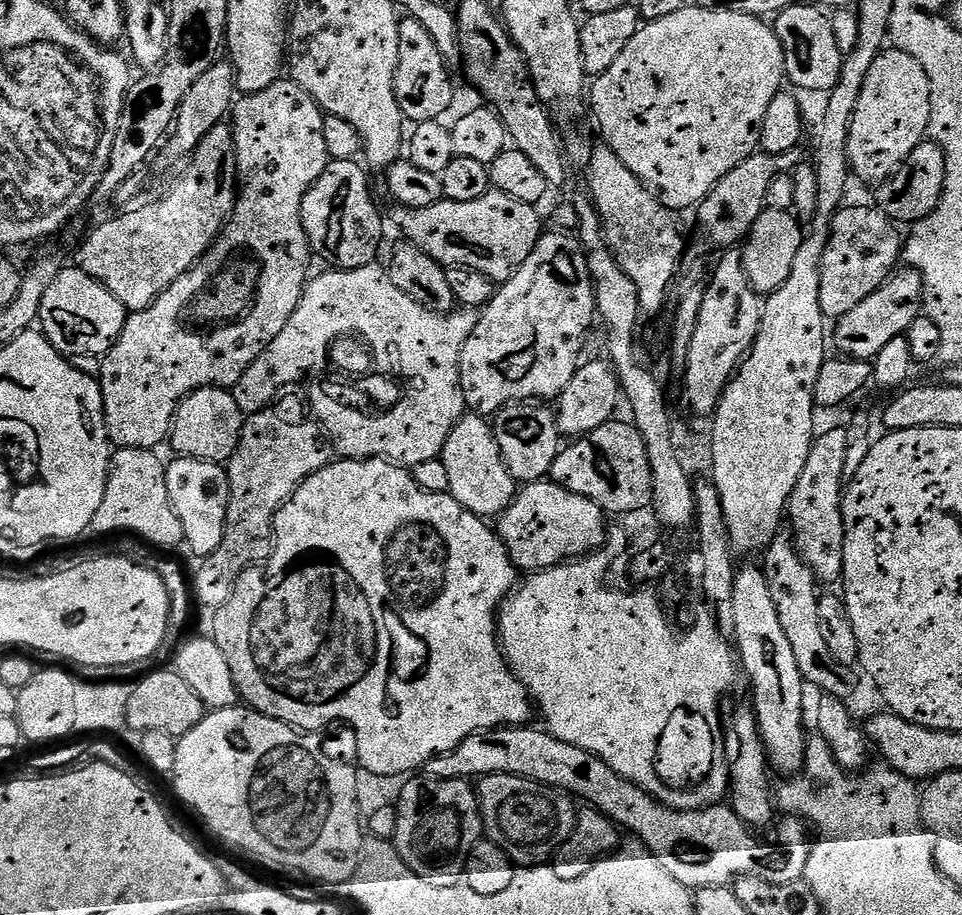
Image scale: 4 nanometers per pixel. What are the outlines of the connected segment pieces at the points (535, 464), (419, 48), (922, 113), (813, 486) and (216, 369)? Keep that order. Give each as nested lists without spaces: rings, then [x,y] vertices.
[[[544,402],[507,404],[494,417],[496,441],[510,474],[521,485],[545,479],[552,471],[552,463],[562,447],[556,413]]]
[[[411,18],[401,19],[398,38],[398,70],[394,78],[394,90],[405,121],[421,124],[427,120],[444,118],[456,96],[452,89],[452,76],[448,73],[449,61],[445,60],[434,44],[430,30],[426,30],[422,22]]]
[[[895,46],[881,52],[862,82],[858,106],[850,122],[848,162],[851,171],[860,180],[869,180],[872,186],[890,179],[906,162],[916,147],[923,144],[928,134],[930,106],[930,78],[922,70],[922,62]]]
[[[847,427],[832,428],[829,432],[821,431],[816,439],[812,441],[810,458],[806,458],[806,466],[802,470],[802,478],[798,478],[798,486],[794,486],[786,509],[786,516],[790,524],[792,520],[792,525],[790,526],[797,547],[800,549],[804,560],[811,565],[817,581],[824,586],[832,586],[835,580],[837,583],[844,575],[844,494],[846,491],[844,471],[846,470],[847,449]]]
[[[291,78],[276,80],[270,86],[266,86],[257,92],[241,95],[235,101],[230,113],[230,127],[232,129],[232,141],[236,147],[236,167],[242,177],[242,187],[239,189],[236,204],[232,207],[232,215],[228,217],[216,240],[209,245],[207,252],[192,268],[179,276],[149,308],[129,315],[118,342],[114,342],[114,346],[101,359],[98,379],[104,399],[106,430],[109,440],[116,448],[159,449],[159,444],[163,440],[165,443],[169,439],[176,405],[199,388],[227,388],[229,390],[233,388],[238,382],[238,378],[242,378],[242,374],[252,365],[254,358],[258,358],[258,354],[262,354],[262,350],[266,350],[266,346],[270,346],[270,342],[274,342],[274,338],[278,338],[278,333],[282,330],[282,326],[286,326],[290,314],[294,314],[294,310],[304,293],[304,286],[310,279],[310,271],[308,272],[310,249],[306,230],[302,226],[302,202],[304,195],[310,190],[310,186],[324,173],[330,162],[326,150],[325,115],[326,113],[320,107],[320,103],[302,85],[295,84]]]

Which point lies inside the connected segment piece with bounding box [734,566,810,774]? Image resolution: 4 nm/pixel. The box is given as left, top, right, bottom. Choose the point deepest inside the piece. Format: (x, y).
(763, 650)

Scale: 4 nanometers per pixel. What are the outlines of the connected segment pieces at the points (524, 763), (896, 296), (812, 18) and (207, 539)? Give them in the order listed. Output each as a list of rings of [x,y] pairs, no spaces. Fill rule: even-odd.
[[[509,726],[507,728],[487,728],[485,732],[475,732],[470,738],[466,738],[454,750],[450,750],[441,756],[435,756],[426,765],[429,776],[436,776],[440,780],[463,780],[465,778],[483,778],[486,776],[525,776],[527,780],[533,780],[539,784],[545,784],[551,788],[559,788],[561,792],[580,802],[587,802],[591,807],[611,818],[625,833],[633,832],[641,840],[643,847],[670,870],[682,886],[689,890],[701,888],[713,888],[714,886],[728,886],[739,881],[742,876],[760,876],[775,884],[785,884],[791,880],[804,880],[806,862],[812,853],[812,840],[810,828],[799,816],[785,815],[775,825],[776,848],[772,844],[763,844],[757,833],[748,825],[744,824],[735,809],[727,803],[712,804],[709,808],[672,808],[656,800],[646,790],[642,790],[634,782],[630,782],[614,771],[602,758],[595,756],[593,752],[582,750],[578,746],[572,746],[570,742],[562,742],[554,738],[547,730],[532,728],[533,726]]]
[[[904,266],[895,274],[889,276],[888,281],[870,298],[865,298],[863,302],[858,302],[854,310],[850,310],[846,315],[839,317],[836,328],[836,344],[841,348],[845,357],[854,360],[875,360],[878,350],[882,346],[888,345],[892,339],[905,335],[914,322],[924,312],[924,283],[919,272],[911,266]]]
[[[797,2],[784,8],[775,17],[776,36],[784,50],[784,71],[787,79],[808,92],[827,94],[838,82],[840,71],[846,59],[840,51],[838,38],[834,38],[834,26],[829,13],[823,7]]]
[[[181,456],[165,467],[166,490],[170,494],[170,506],[182,522],[184,544],[196,558],[208,556],[220,544],[226,526],[226,510],[230,498],[228,473],[219,464]]]

